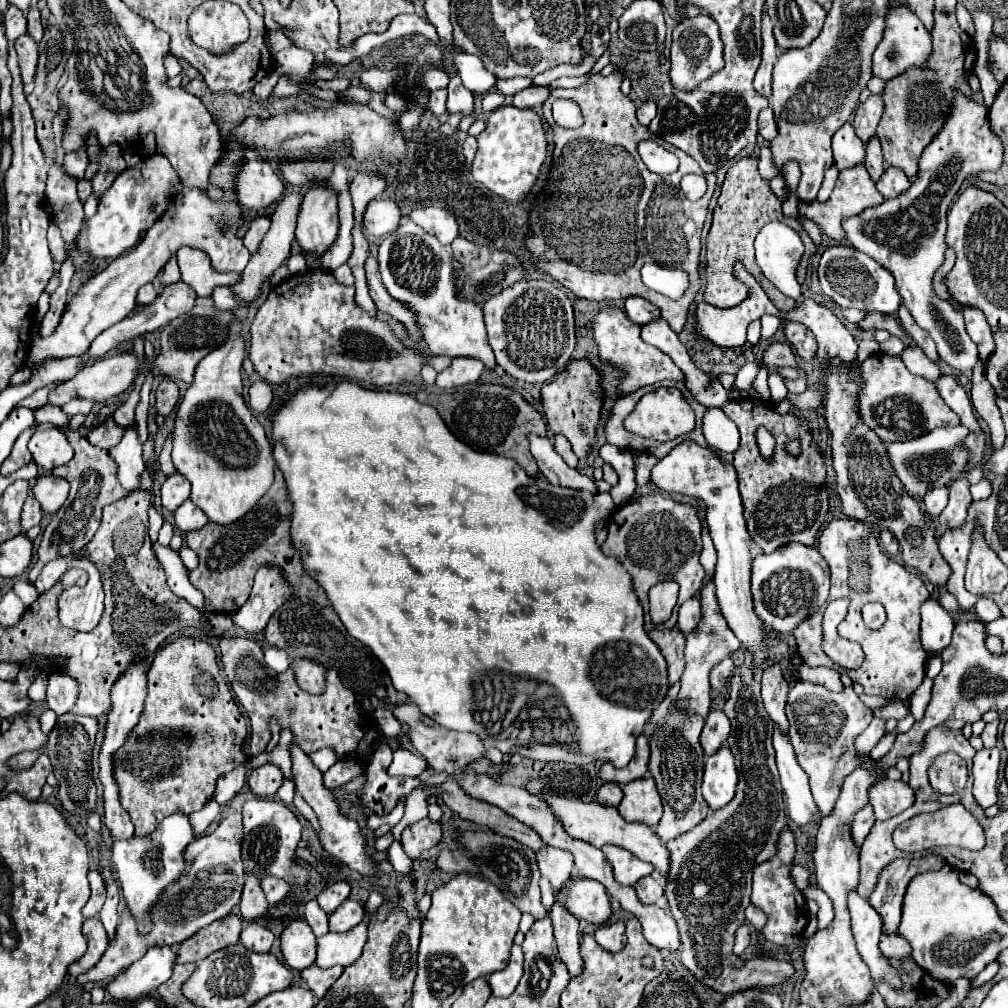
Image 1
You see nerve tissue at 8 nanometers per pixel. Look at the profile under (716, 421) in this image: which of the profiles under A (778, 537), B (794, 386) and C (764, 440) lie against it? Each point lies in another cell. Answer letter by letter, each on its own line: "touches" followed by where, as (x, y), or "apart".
A: touches (735, 428)
B: apart
C: apart

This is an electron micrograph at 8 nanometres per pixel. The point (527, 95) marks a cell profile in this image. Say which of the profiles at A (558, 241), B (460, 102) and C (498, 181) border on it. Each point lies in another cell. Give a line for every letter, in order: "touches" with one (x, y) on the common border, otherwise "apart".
A: touches (544, 100)
B: apart
C: touches (523, 108)

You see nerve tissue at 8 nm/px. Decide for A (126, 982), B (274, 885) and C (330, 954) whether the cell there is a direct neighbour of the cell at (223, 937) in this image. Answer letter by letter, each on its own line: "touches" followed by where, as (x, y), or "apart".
A: touches (176, 954)
B: apart
C: apart

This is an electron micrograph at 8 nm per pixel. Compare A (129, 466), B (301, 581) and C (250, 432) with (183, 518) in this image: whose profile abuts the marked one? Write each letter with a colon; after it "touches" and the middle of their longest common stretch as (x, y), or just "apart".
A: apart
B: touches (196, 529)
C: touches (200, 508)

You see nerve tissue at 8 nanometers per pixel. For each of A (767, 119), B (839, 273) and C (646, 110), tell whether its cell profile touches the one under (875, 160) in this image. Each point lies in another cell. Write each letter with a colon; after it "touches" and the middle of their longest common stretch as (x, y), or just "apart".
A: apart
B: apart
C: apart

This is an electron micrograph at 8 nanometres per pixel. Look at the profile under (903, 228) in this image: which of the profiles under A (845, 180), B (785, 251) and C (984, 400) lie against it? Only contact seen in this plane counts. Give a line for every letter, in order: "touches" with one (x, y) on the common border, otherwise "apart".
A: touches (857, 216)
B: apart
C: touches (974, 366)

